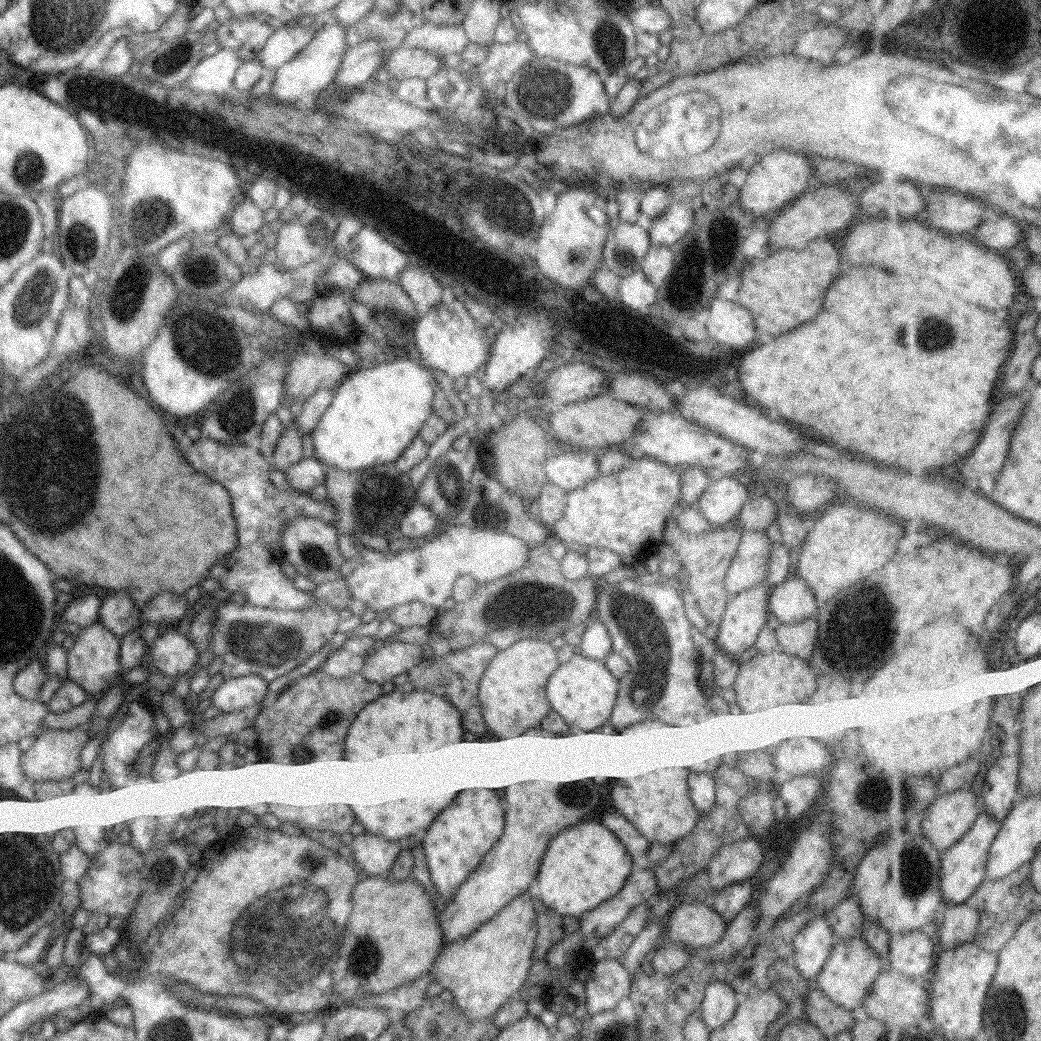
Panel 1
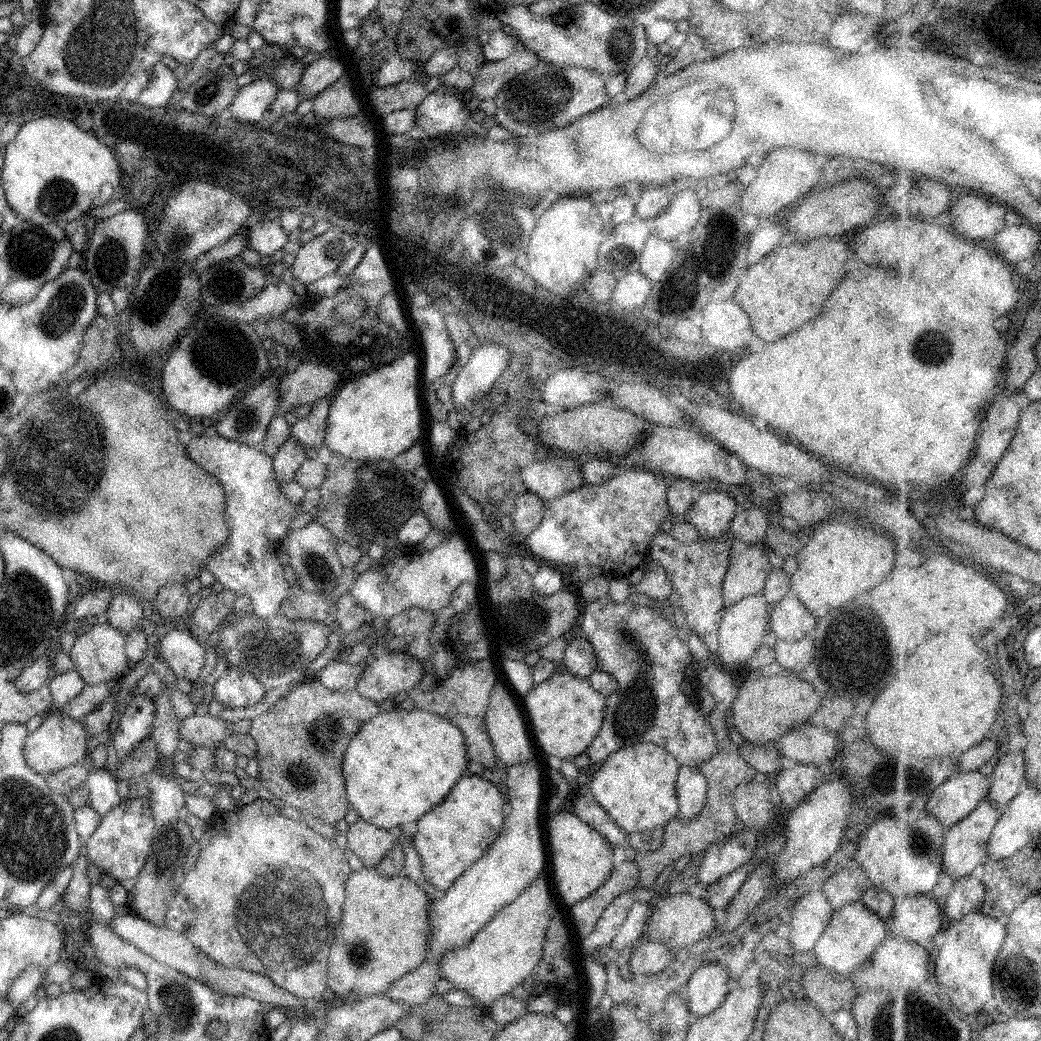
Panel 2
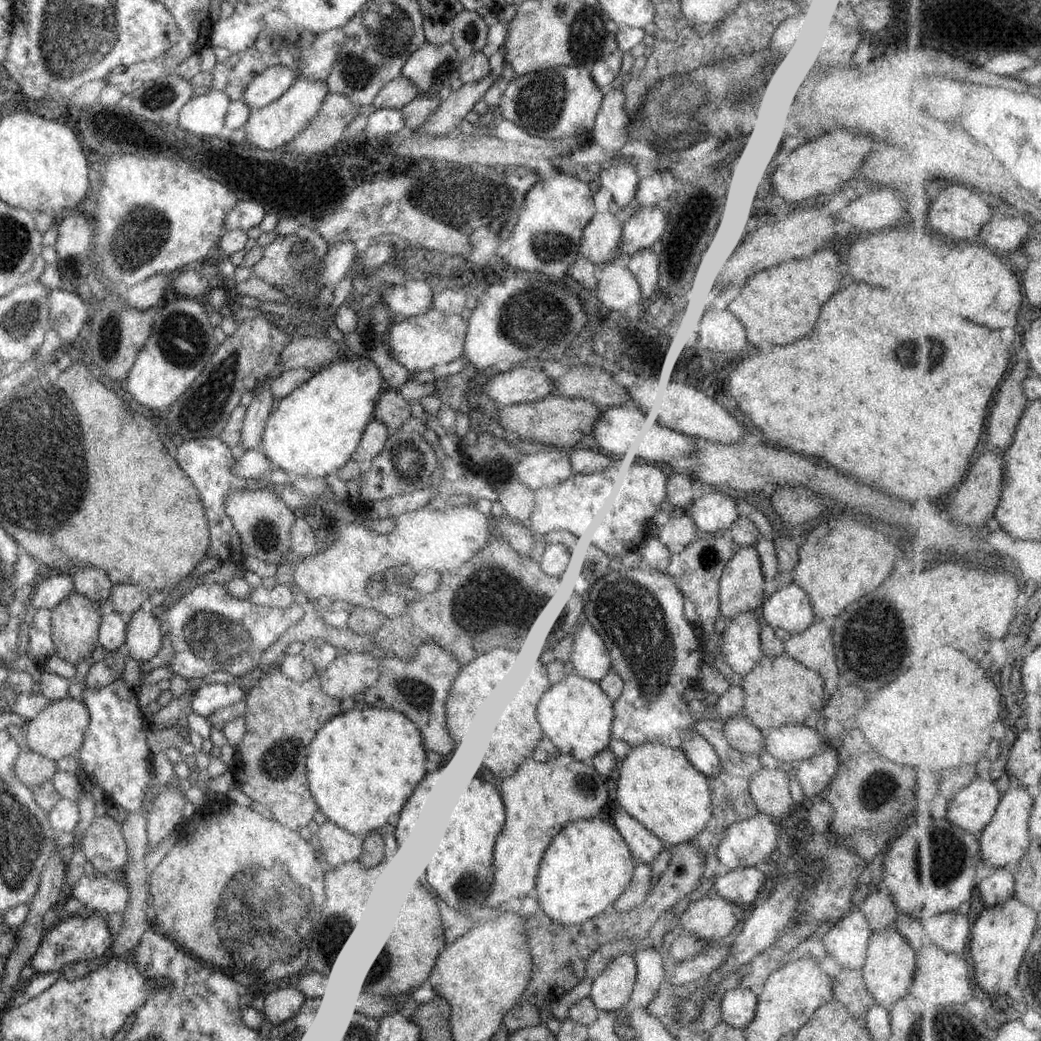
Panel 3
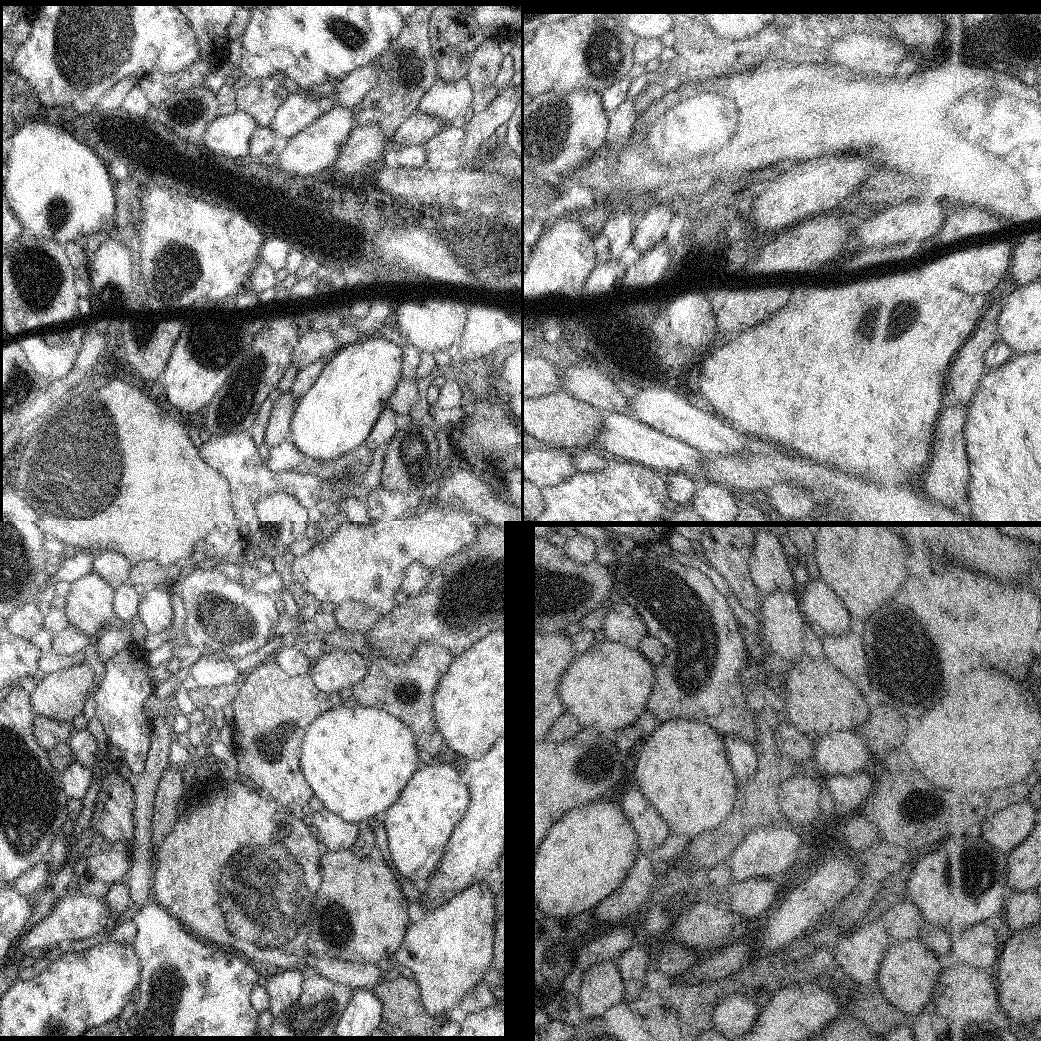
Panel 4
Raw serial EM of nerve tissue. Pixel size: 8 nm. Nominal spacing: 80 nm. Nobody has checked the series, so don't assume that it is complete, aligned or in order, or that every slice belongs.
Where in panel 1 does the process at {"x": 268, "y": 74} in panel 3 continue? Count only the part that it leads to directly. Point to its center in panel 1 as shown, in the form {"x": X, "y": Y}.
{"x": 285, "y": 42}

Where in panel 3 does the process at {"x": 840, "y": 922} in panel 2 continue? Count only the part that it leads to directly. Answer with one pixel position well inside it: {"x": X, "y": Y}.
{"x": 887, "y": 964}

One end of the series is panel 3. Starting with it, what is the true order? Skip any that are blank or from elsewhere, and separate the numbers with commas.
3, 4, 1, 2

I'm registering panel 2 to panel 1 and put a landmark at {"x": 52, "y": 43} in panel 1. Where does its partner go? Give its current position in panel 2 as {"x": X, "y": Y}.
{"x": 85, "y": 77}

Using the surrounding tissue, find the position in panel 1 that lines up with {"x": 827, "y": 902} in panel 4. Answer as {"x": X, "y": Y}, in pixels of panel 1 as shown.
{"x": 787, "y": 903}

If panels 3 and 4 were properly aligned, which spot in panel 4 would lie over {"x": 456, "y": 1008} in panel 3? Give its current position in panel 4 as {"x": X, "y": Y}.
{"x": 420, "y": 982}

